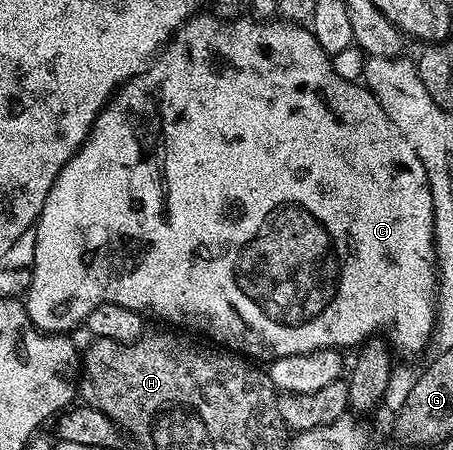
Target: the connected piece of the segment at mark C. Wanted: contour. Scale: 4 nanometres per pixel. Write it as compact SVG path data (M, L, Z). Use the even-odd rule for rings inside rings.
M242 17L239 21L230 21L227 25L216 25L212 21L198 21L191 19L162 46L160 52L151 60L142 72L123 81L118 86L113 97L106 102L106 106L98 112L94 126L86 141L70 157L69 163L58 173L54 185L50 188L48 199L42 208L42 214L32 230L34 237L34 265L30 285L24 294L24 304L32 323L43 333L69 334L69 329L74 329L85 322L86 316L98 305L119 305L136 309L143 314L155 313L162 321L171 321L174 325L183 325L186 329L195 329L206 337L211 337L211 342L225 347L230 351L245 351L247 354L255 353L258 357L273 359L276 357L295 357L301 353L311 353L317 349L345 350L345 345L357 347L363 341L383 333L385 340L391 346L395 345L402 353L418 353L425 345L431 342L434 331L434 310L436 308L436 258L434 255L433 238L433 209L431 207L430 184L426 181L424 165L412 151L408 139L400 135L396 123L388 119L384 107L376 99L374 93L366 88L365 84L355 81L345 81L336 74L331 67L331 58L316 43L313 33L309 28L299 27L294 23L287 23L282 19L251 19Z

